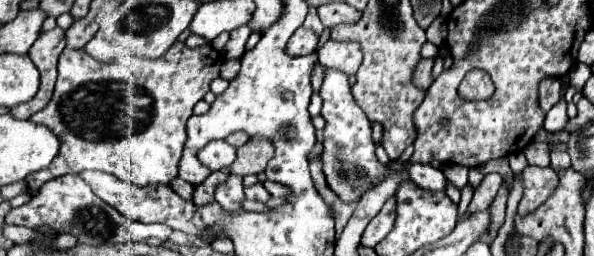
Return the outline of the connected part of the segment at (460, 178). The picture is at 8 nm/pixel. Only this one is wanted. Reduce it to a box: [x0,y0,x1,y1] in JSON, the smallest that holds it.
[443,164,469,189]

